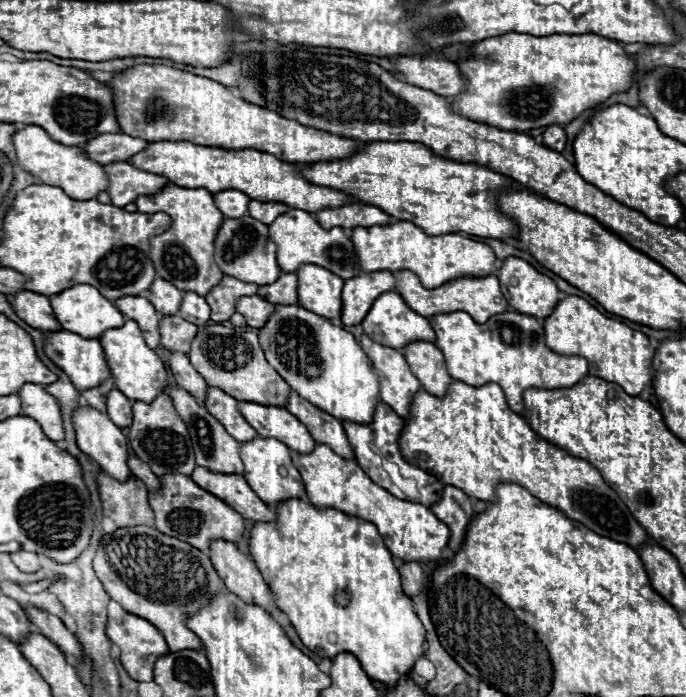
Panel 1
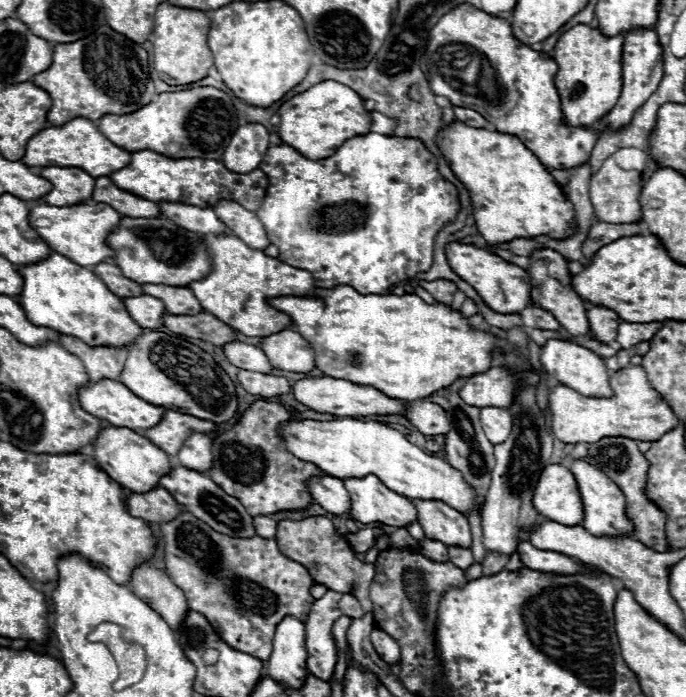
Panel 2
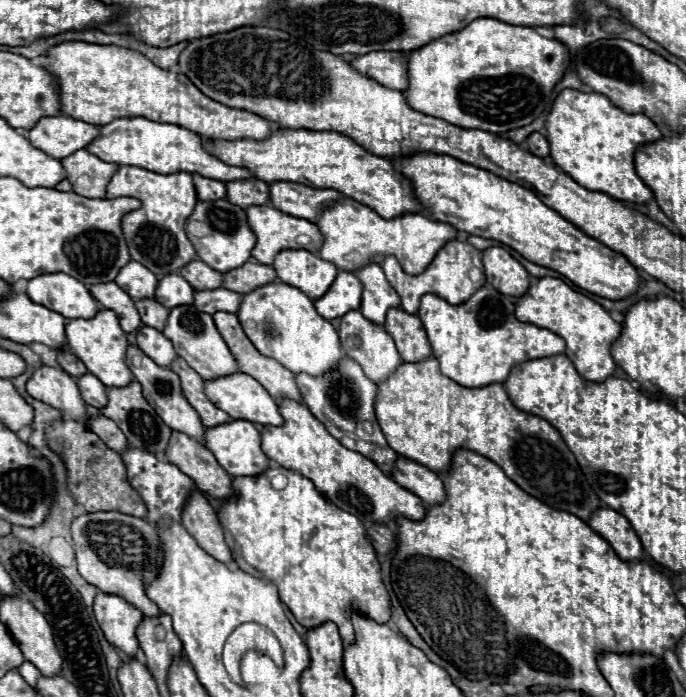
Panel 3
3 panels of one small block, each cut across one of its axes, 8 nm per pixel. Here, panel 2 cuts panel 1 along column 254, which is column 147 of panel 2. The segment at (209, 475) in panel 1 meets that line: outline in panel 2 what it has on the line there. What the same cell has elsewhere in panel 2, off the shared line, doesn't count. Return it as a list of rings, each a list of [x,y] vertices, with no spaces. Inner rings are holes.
[[[156,488],[148,494],[128,494],[128,512],[146,522],[170,522],[182,512],[182,506],[164,488]]]

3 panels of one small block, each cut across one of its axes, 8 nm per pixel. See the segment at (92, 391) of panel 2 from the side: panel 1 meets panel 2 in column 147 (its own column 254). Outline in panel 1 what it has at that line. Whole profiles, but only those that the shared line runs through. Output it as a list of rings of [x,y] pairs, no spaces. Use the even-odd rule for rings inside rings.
[[[238,402],[238,410],[244,420],[264,438],[276,438],[286,444],[294,452],[312,452],[314,438],[306,430],[306,426],[294,418],[286,408],[266,406],[258,402]]]

